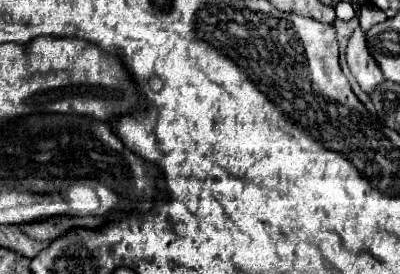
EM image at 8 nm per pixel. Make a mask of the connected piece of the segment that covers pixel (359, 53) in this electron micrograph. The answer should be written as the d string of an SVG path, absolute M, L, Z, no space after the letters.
M360 28L354 32L354 36L348 42L346 60L348 60L350 72L354 74L356 82L360 84L360 88L366 94L372 94L380 86L380 82L384 82L384 76L382 76L378 64L374 62L374 58L370 56L370 52L366 48L366 38Z

